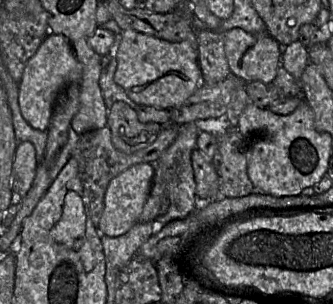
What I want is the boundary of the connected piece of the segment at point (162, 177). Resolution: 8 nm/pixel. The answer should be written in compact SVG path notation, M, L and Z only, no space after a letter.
M188 122L178 126L178 135L174 142L163 152L154 164L153 182L164 183L169 197L168 211L158 216L154 221L157 226L167 224L173 220L182 219L193 213L200 205L196 195L196 182L191 161L192 151L197 147L199 128L196 122Z

